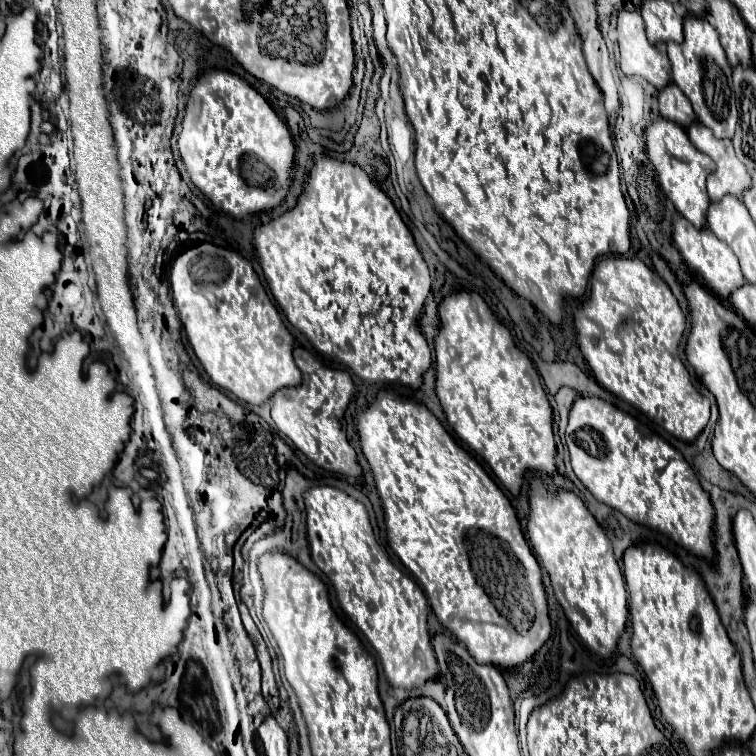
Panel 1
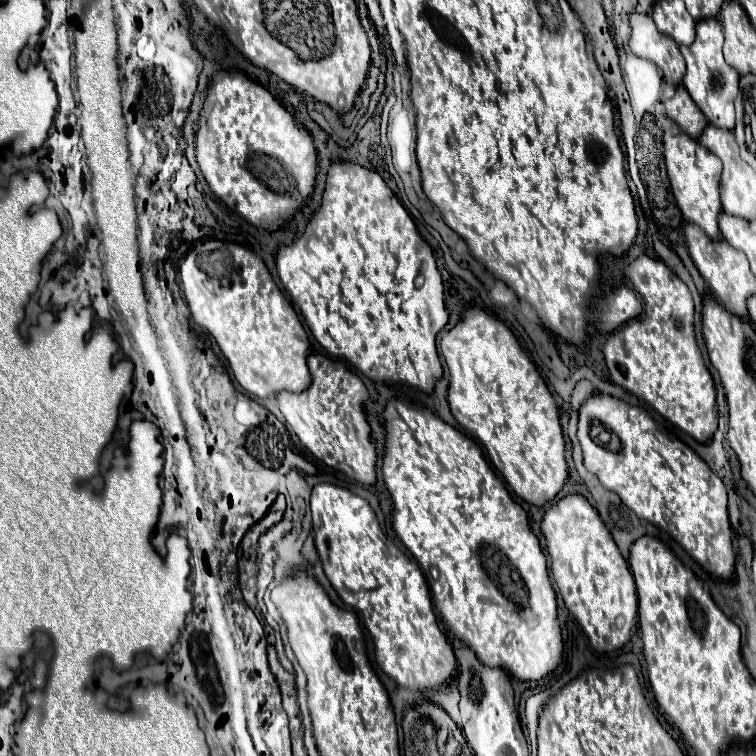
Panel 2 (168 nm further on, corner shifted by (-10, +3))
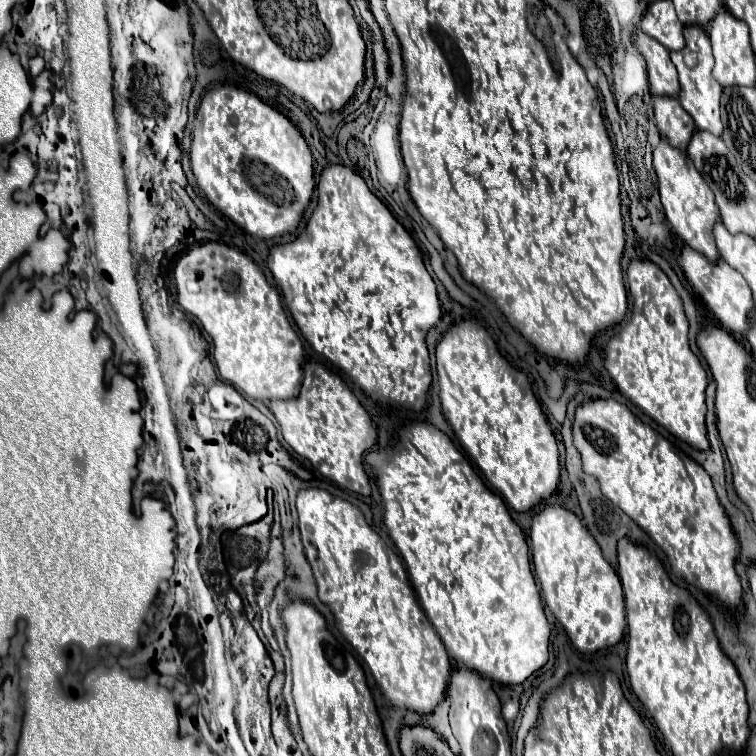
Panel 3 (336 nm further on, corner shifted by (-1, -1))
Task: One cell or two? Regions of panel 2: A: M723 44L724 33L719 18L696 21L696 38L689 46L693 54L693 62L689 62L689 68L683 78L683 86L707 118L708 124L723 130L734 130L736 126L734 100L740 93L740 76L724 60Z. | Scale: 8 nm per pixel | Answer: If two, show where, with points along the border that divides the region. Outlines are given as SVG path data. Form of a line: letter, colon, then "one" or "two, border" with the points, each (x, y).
A: one

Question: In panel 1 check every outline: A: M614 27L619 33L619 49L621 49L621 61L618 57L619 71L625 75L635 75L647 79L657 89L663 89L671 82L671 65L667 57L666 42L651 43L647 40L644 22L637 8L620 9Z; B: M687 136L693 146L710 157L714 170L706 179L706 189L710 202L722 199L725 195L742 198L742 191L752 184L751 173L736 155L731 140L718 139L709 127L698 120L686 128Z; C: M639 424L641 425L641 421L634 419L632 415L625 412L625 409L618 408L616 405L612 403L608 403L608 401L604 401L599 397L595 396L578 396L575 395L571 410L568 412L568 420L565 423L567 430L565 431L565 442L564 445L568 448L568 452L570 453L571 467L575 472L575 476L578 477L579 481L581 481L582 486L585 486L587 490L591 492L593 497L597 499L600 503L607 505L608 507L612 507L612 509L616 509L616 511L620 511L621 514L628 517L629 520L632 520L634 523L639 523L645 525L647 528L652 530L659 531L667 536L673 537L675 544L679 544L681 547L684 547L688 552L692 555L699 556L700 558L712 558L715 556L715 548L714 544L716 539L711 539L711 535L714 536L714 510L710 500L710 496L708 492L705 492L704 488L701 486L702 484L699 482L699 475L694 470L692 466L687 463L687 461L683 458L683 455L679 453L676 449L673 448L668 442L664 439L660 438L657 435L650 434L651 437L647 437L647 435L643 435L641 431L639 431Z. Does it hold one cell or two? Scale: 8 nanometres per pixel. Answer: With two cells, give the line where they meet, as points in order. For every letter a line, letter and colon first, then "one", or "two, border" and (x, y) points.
A: one
B: one
C: one

